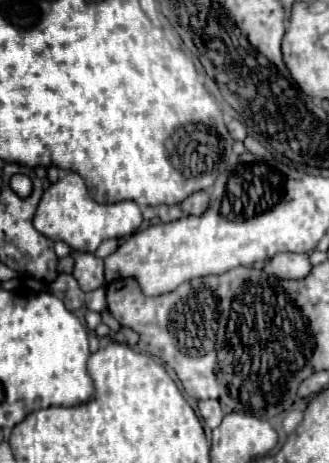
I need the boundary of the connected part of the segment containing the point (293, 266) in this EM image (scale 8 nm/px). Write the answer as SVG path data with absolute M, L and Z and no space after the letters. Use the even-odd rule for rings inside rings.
M279 253L275 255L265 271L279 279L305 279L311 273L309 255L295 255L295 253Z

